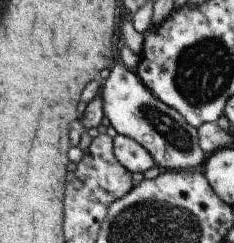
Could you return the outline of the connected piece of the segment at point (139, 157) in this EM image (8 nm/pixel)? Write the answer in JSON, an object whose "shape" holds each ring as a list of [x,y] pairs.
{"shape":[[[116,134],[113,138],[113,154],[116,161],[131,174],[144,173],[155,166],[154,160],[141,145],[123,135]]]}

